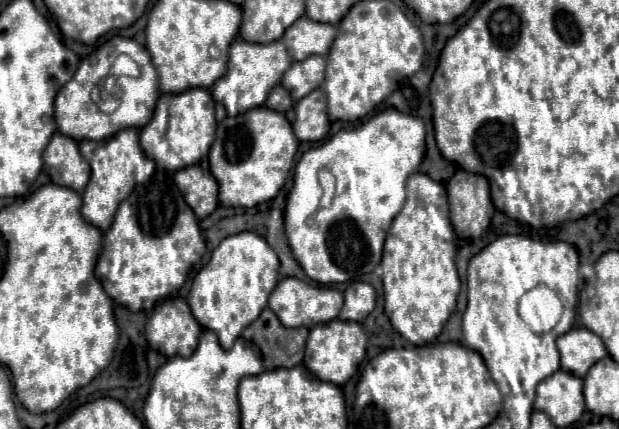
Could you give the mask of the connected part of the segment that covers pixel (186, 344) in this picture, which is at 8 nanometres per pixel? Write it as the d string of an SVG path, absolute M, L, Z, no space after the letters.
M168 298L160 302L146 324L150 348L164 356L192 356L202 334L202 326L192 316L188 302Z

